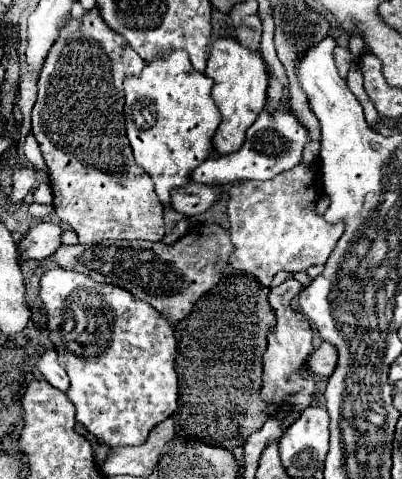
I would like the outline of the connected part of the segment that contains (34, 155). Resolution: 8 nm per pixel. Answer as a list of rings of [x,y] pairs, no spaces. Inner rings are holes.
[[[32,133],[26,135],[26,141],[24,141],[24,155],[26,155],[26,159],[32,163],[32,167],[38,171],[40,181],[48,181],[48,171],[46,171],[46,165],[42,163],[42,155],[40,155],[38,143],[36,143],[36,139],[34,139]]]

